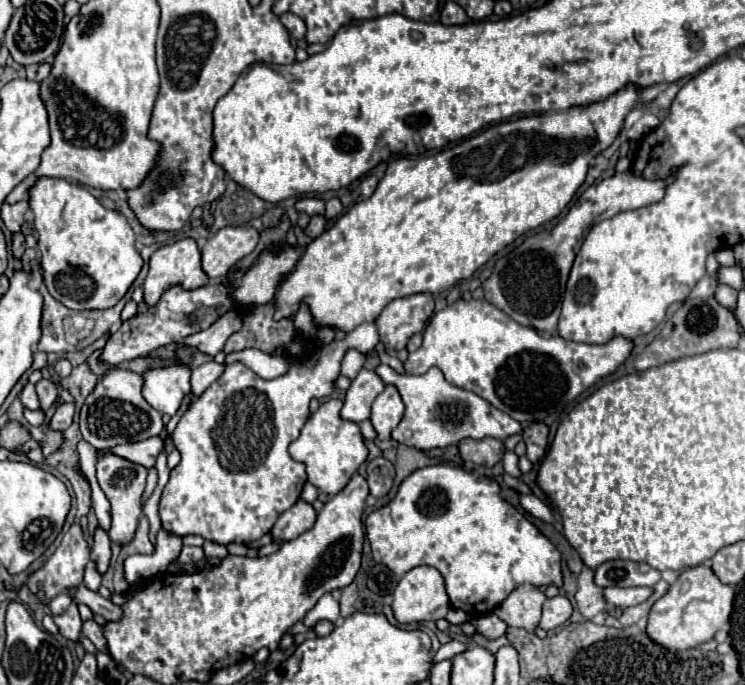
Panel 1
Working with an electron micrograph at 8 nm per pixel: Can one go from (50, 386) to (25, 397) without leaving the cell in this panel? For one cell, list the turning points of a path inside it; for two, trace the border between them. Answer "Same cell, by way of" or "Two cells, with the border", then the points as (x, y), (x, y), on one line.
Two cells, with the border (36, 385), (36, 391), (41, 403), (41, 409)

